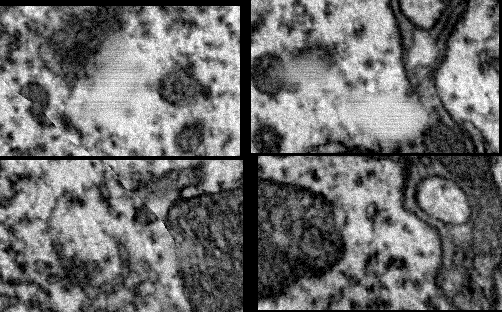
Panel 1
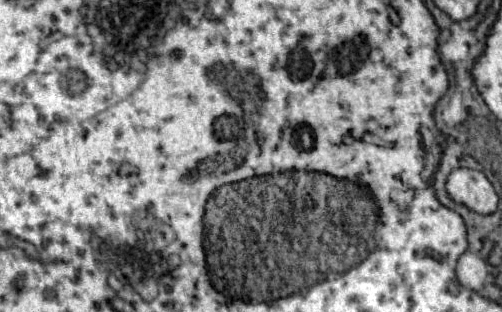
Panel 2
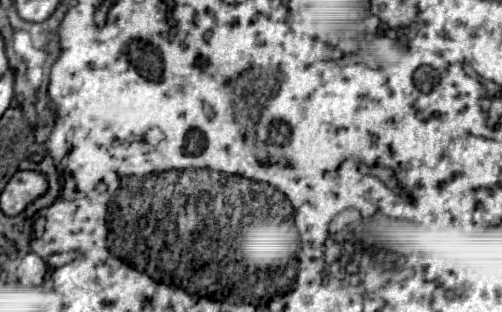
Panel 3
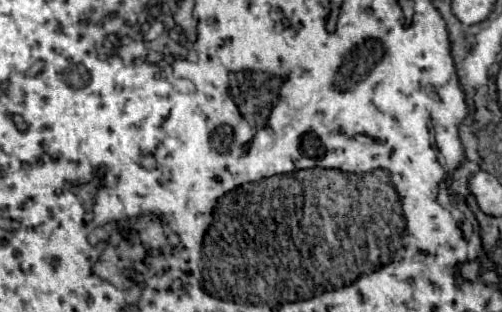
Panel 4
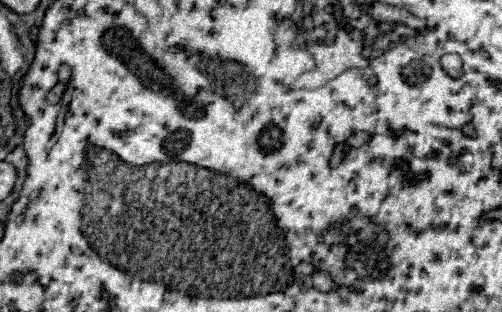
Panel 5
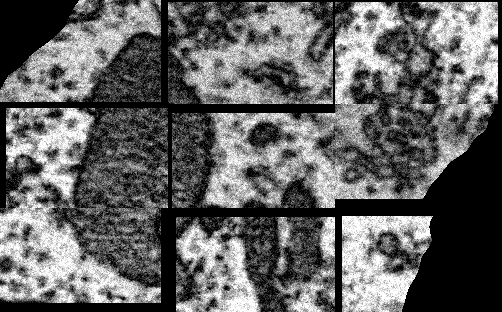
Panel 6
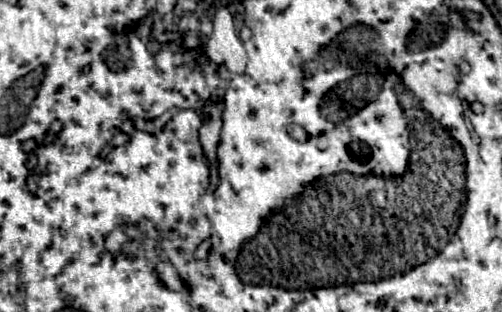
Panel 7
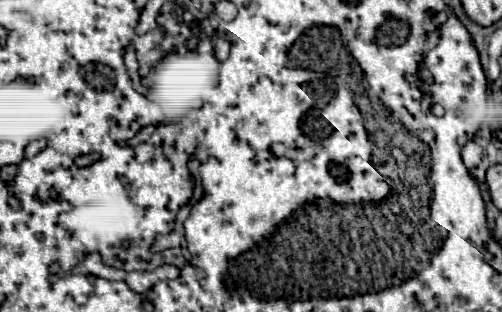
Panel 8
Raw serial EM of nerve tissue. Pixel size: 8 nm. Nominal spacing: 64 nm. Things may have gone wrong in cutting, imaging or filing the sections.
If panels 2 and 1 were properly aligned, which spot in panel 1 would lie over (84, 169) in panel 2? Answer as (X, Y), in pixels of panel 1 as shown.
(59, 194)

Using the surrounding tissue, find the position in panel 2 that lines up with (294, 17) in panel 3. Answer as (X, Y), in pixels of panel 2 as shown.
(207, 17)

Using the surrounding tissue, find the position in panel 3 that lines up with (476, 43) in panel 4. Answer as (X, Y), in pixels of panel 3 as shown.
(25, 43)

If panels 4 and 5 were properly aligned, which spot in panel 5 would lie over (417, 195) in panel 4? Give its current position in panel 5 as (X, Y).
(75, 184)

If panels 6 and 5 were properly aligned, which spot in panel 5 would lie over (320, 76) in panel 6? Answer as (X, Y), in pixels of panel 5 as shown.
(347, 117)

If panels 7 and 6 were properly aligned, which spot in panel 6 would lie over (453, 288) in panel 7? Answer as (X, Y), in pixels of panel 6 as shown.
(26, 217)

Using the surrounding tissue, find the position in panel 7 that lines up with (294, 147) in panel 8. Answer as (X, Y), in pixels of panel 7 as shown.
(317, 128)

